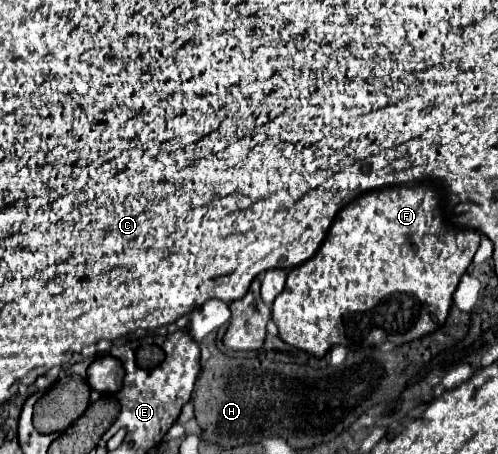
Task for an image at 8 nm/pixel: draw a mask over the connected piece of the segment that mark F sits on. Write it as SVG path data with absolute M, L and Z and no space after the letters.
M412 184L366 192L336 214L318 252L290 270L284 292L272 304L272 320L286 344L316 358L338 344L358 350L382 342L400 346L418 340L444 324L454 290L478 246L478 232L450 228L442 220L442 192L436 186Z

